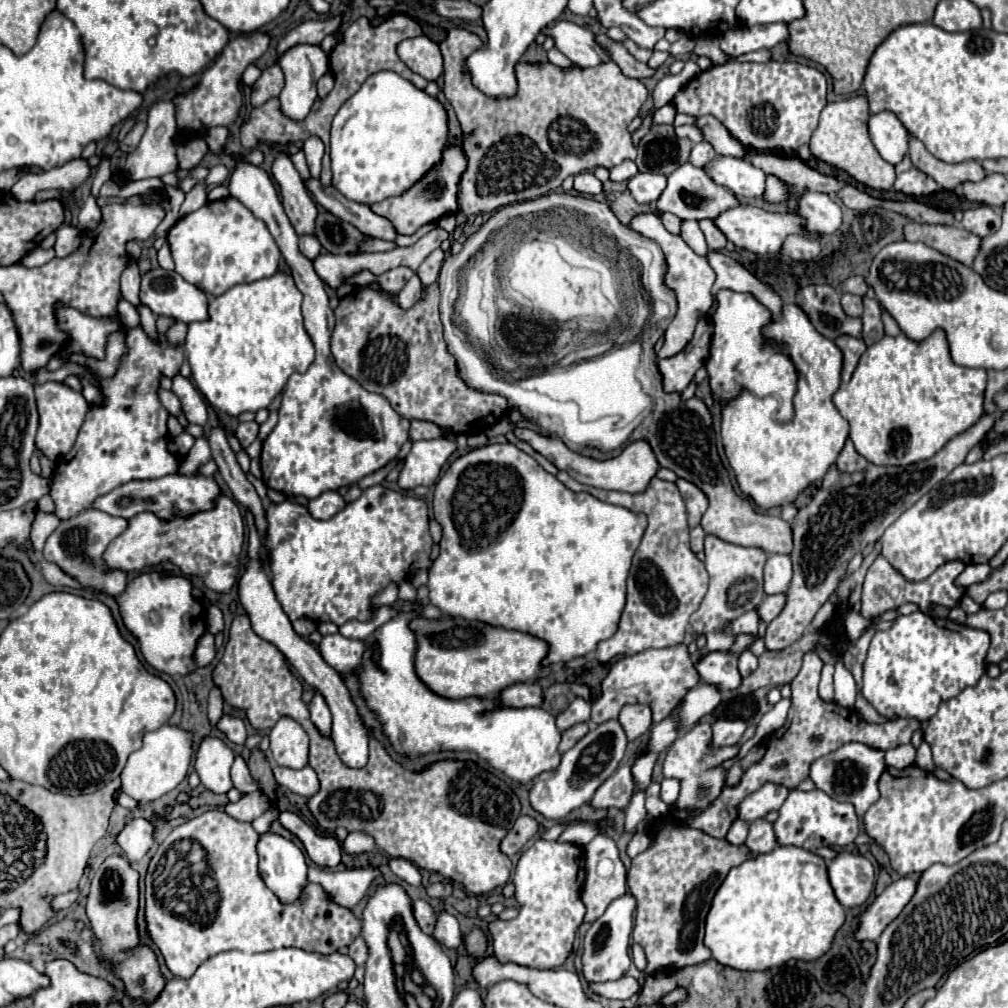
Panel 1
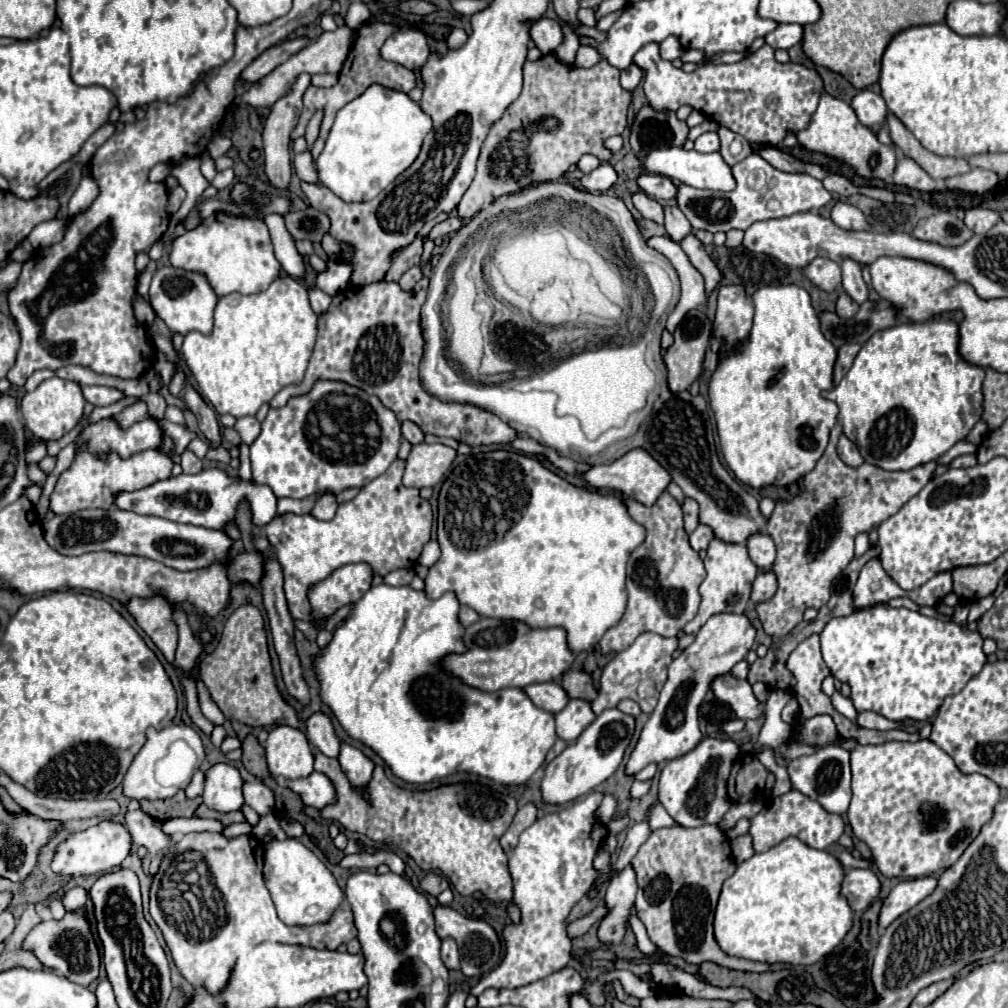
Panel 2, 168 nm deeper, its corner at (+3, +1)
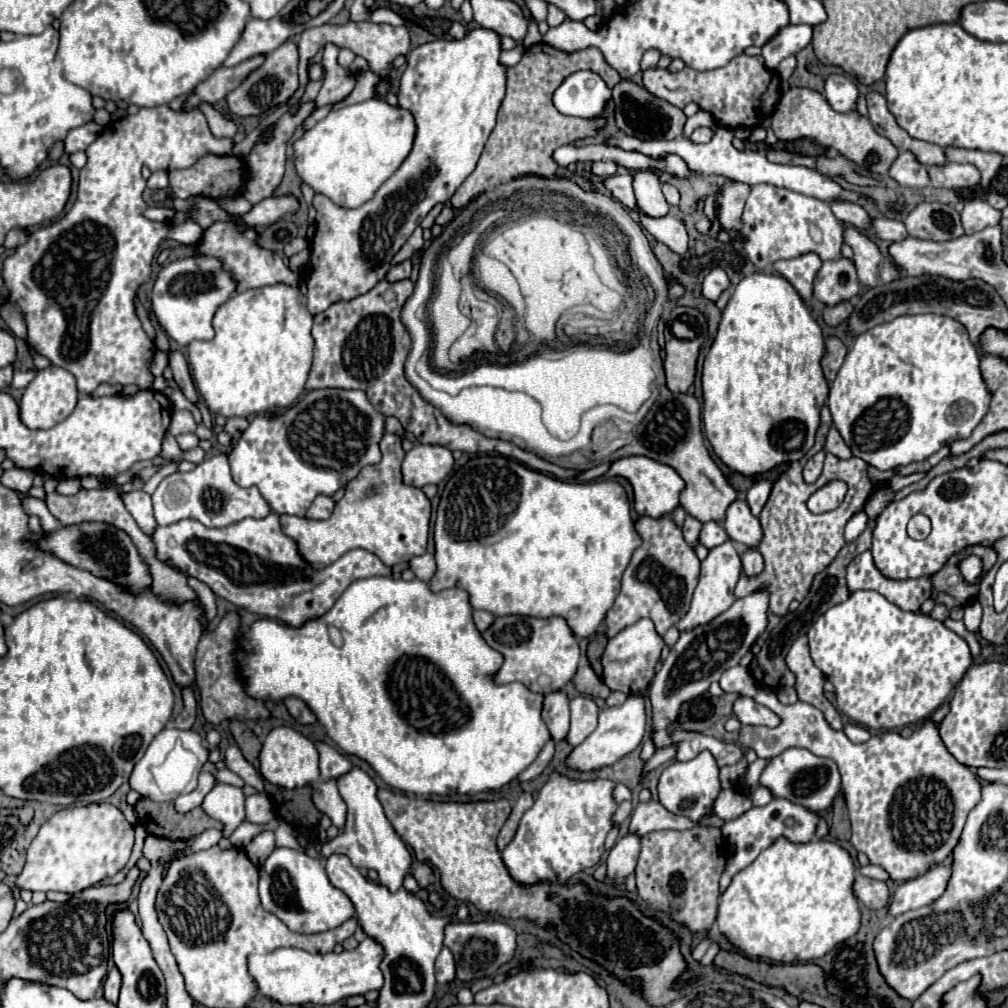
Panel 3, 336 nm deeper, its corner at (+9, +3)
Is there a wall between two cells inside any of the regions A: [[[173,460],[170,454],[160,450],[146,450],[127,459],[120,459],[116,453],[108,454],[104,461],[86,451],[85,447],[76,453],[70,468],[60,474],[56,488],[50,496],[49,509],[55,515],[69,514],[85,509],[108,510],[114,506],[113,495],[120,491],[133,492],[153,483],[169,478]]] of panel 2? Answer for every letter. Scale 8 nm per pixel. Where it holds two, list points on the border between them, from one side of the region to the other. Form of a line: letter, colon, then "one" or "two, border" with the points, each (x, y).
A: one

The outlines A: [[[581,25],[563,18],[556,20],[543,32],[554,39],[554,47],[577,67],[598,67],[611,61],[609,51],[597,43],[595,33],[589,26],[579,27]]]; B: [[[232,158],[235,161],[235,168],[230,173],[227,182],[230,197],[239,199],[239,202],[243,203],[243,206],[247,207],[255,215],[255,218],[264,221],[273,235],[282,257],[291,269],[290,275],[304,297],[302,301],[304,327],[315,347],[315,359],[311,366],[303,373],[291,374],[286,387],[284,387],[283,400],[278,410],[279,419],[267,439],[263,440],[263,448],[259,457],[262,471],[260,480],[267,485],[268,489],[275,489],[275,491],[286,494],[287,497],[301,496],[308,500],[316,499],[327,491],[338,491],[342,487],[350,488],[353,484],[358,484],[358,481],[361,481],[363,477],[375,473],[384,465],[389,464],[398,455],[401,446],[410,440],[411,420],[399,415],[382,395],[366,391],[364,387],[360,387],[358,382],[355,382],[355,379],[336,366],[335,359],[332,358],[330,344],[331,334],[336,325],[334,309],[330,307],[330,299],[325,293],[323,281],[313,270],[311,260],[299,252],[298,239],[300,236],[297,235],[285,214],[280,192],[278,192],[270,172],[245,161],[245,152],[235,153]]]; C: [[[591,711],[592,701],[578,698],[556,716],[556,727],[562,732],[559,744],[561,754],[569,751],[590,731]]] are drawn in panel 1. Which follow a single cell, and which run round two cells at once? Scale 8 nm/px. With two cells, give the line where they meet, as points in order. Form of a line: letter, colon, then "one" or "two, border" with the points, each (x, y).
A: one
B: one
C: two, border (589, 722), (577, 722), (562, 732)

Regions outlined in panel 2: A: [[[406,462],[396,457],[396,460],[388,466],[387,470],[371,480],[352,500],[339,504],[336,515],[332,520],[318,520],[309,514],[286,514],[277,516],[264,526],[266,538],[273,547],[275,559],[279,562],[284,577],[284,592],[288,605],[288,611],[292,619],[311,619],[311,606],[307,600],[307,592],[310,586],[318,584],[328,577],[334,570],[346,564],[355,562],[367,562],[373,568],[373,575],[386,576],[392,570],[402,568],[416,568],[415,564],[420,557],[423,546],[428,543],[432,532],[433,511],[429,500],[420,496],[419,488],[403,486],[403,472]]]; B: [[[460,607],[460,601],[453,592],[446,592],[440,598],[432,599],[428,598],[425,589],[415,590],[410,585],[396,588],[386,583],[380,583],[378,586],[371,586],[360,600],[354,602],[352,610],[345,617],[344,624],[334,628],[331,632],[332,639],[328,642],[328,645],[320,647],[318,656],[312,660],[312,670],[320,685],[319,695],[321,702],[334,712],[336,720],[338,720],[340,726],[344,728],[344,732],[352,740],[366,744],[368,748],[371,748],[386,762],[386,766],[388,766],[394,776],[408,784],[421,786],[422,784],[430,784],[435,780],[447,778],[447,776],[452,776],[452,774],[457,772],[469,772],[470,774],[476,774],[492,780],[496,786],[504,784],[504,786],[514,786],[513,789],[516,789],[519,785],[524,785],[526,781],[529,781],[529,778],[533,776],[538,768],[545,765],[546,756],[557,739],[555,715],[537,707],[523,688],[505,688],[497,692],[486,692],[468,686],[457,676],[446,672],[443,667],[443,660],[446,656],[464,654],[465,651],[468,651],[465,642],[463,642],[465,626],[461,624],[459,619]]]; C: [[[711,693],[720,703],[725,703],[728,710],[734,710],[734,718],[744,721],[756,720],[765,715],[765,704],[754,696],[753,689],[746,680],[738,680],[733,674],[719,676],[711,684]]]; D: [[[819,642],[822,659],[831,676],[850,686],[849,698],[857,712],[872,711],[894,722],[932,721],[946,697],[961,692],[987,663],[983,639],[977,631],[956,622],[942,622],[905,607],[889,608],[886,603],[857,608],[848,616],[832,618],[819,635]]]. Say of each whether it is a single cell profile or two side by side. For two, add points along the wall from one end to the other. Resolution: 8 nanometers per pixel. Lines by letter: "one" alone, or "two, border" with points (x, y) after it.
A: one
B: one
C: one
D: one

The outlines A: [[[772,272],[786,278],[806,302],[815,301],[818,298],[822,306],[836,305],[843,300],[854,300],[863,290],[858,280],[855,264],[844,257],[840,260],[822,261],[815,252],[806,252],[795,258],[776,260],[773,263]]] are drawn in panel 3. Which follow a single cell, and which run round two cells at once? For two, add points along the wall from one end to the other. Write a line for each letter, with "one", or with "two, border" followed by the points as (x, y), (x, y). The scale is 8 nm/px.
A: two, border (823, 261), (813, 277), (812, 299)

